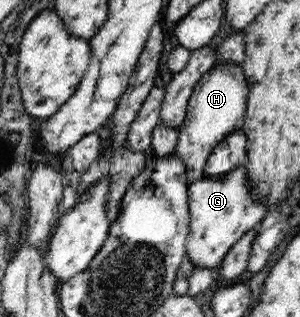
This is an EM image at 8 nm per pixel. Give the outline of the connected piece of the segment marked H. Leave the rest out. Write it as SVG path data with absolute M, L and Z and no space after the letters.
M215 63L199 79L189 98L185 119L178 129L178 142L174 151L185 165L187 184L191 185L202 179L204 165L213 147L223 141L229 133L242 127L247 111L247 95L249 95L249 85L245 79L242 64Z

